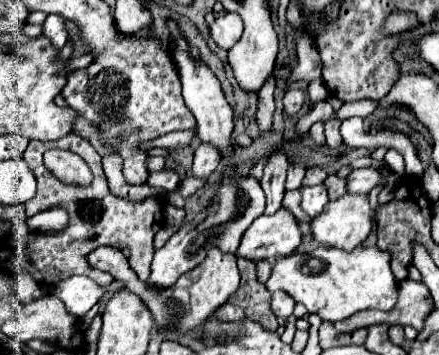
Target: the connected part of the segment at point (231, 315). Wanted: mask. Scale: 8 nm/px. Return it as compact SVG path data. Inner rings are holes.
M227 302L227 304L221 306L221 310L215 314L215 318L221 320L221 322L237 322L237 320L245 320L245 312Z

